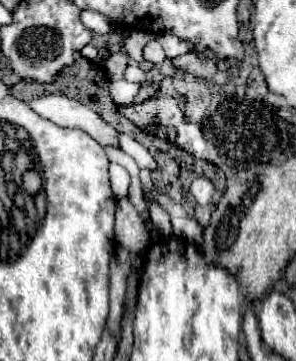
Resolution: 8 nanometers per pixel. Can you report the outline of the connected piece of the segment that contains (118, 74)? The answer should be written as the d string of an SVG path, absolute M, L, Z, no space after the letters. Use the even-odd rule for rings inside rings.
M123 52L113 54L111 58L107 58L104 66L107 68L109 78L123 78L123 72L125 72L125 68L127 68L127 54L123 54Z

